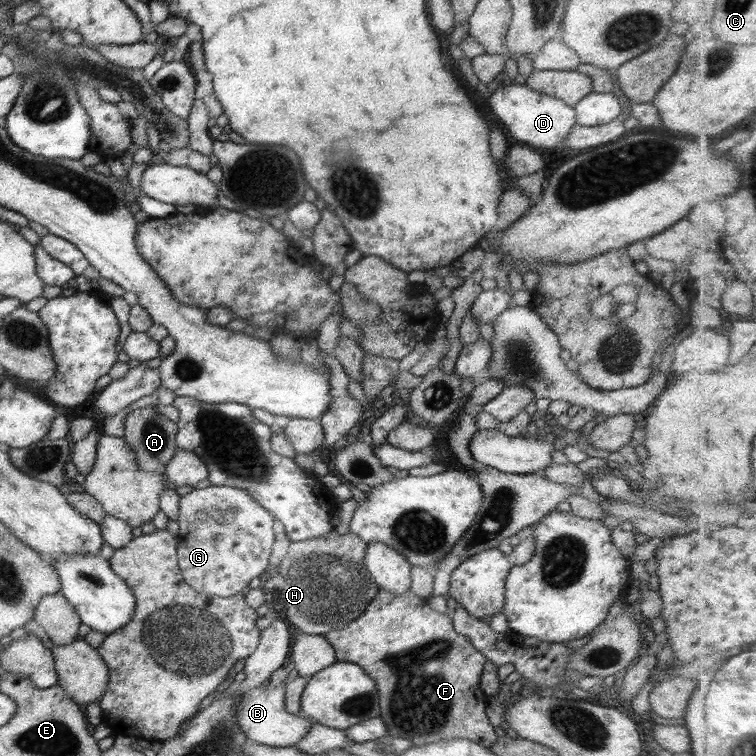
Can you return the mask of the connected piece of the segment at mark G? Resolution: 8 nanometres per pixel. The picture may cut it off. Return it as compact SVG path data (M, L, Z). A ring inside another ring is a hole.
M207 486L180 496L177 562L183 580L195 592L227 598L251 587L267 566L273 521L249 494L228 486Z

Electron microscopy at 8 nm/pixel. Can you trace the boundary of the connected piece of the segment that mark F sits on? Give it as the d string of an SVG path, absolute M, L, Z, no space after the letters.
M378 588L359 618L322 635L335 652L335 662L356 664L375 683L379 695L378 716L385 723L387 735L407 740L413 738L411 746L466 738L477 745L490 747L496 741L497 736L485 714L489 697L479 689L479 676L486 659L471 646L467 637L453 630L447 612L432 610L409 590L391 594Z

